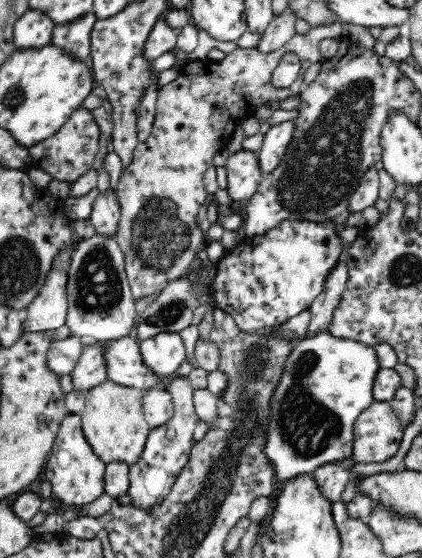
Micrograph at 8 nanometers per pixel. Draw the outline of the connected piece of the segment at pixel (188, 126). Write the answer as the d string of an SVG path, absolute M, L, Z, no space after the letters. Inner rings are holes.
M338 22L334 25L325 25L317 28L309 29L307 35L295 34L285 45L282 45L280 48L274 49L273 51L264 52L261 50L261 47L250 47L250 48L237 48L229 53L225 54L225 57L222 60L202 60L197 59L197 61L189 62L186 61L186 64L179 69L179 76L175 81L167 83L164 87L158 89L157 101L156 101L156 113L154 123L152 125L152 131L148 139L145 139L145 142L139 142L137 147L133 150L130 162L122 168L119 175L119 183L117 183L117 197L120 205L120 219L116 231L115 238L123 254L125 254L125 269L127 272L127 277L131 286L131 291L135 299L143 299L143 297L151 297L153 293L157 293L159 289L163 288L168 281L180 278L185 274L188 274L192 270L191 263L196 261L197 253L202 251L206 247L206 233L201 231L201 223L199 223L199 207L210 198L210 195L207 193L207 190L204 186L204 177L205 172L208 167L213 165L213 157L221 151L221 148L224 148L228 145L229 139L231 139L232 132L241 126L243 121L247 120L248 117L254 116L255 111L259 111L261 107L268 107L273 105L277 101L284 100L290 96L295 96L301 93L301 85L304 83L304 76L315 63L322 63L323 57L321 57L321 41L328 37L341 37L341 30L343 22ZM285 54L295 54L299 58L301 64L301 71L299 71L299 77L297 81L293 83L288 89L277 89L271 85L271 79L273 75L273 70L279 65L281 58Z

